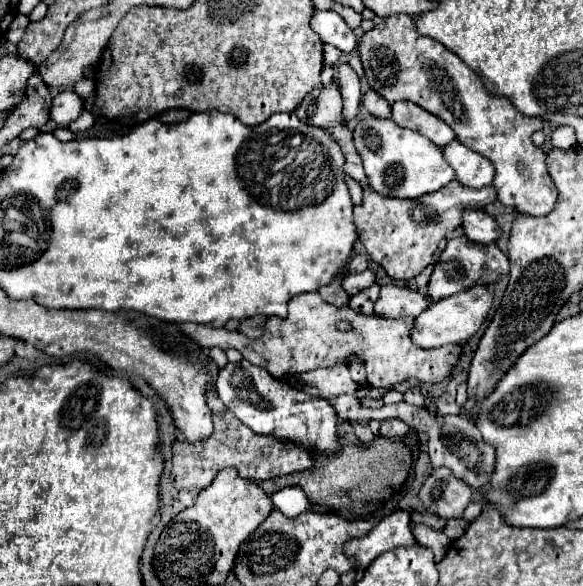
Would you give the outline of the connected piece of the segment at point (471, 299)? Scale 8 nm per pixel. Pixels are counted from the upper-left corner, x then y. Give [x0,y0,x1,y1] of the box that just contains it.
[412,285,494,349]

